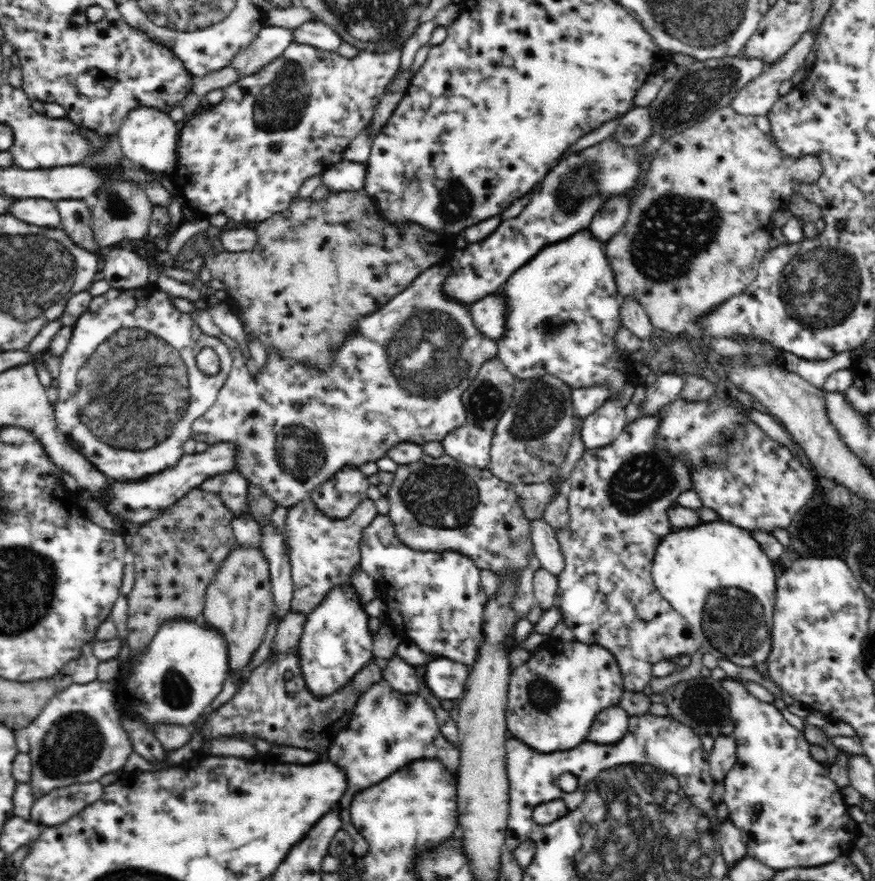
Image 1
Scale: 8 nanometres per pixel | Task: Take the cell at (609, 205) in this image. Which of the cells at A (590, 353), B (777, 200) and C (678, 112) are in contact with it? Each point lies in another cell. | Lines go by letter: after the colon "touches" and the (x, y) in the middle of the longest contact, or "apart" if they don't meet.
A: touches (595, 235)
B: touches (621, 227)
C: apart

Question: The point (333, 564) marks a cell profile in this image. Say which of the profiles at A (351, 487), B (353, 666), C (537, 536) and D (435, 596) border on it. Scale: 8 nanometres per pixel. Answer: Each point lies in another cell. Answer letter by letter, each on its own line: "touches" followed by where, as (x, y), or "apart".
A: touches (328, 515)
B: touches (325, 597)
C: apart
D: touches (360, 540)

